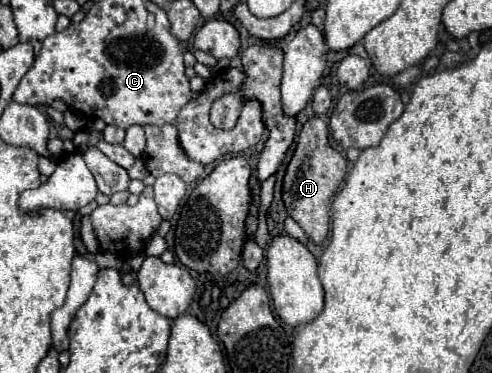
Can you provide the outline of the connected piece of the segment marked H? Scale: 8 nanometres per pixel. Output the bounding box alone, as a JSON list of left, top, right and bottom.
[283,117,347,245]

